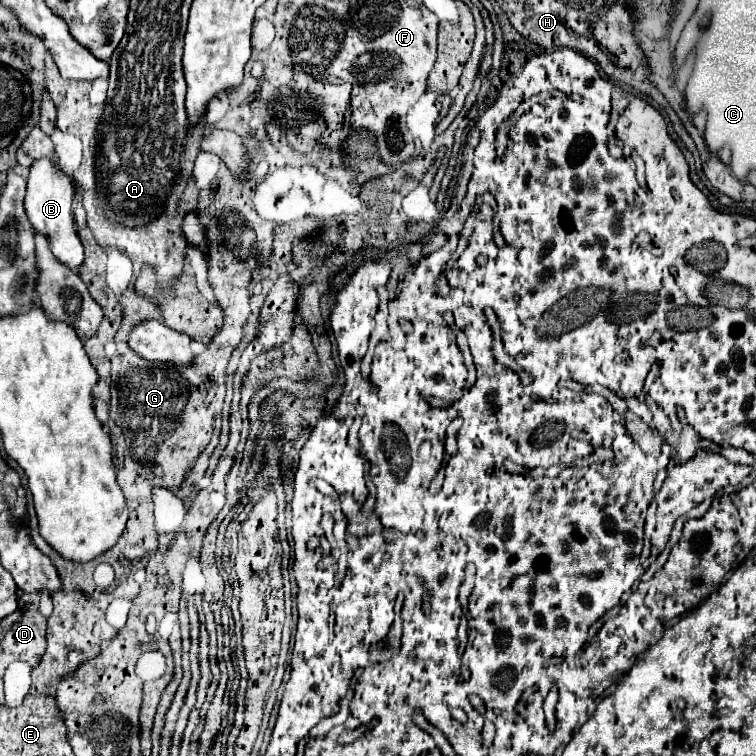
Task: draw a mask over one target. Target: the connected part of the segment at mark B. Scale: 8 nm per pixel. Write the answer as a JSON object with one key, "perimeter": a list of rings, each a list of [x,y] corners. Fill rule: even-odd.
{"perimeter":[[[40,158],[32,162],[30,174],[28,174],[28,192],[24,200],[30,224],[34,226],[34,230],[42,232],[48,238],[50,250],[60,262],[64,262],[72,270],[78,270],[80,264],[84,262],[84,248],[76,232],[76,222],[72,214],[72,198],[74,198],[72,178],[60,170],[58,162],[52,162],[50,158]]]}

